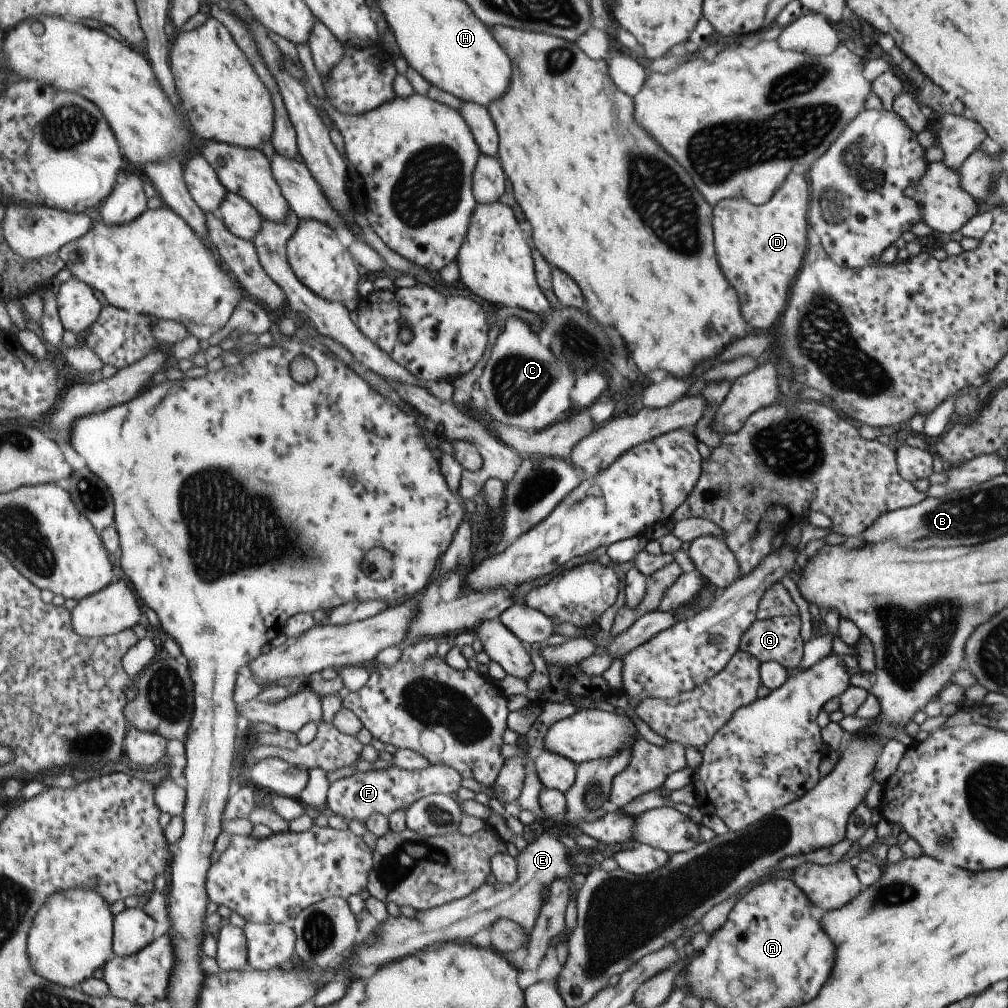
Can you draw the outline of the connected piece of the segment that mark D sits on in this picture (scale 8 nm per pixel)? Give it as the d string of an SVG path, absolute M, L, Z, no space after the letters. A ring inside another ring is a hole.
M791 172L765 206L753 206L743 198L723 200L719 206L713 206L711 226L717 262L739 298L745 322L753 330L773 326L786 306L790 286L808 247L807 198L807 182Z

